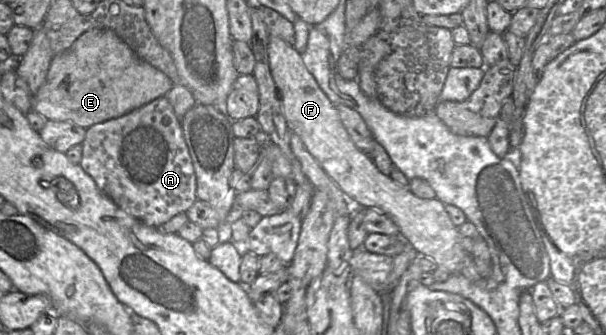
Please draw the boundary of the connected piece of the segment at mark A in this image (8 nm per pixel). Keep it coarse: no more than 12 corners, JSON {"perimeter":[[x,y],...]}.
{"perimeter":[[163,96],[86,129],[81,168],[157,228],[197,199]]}

